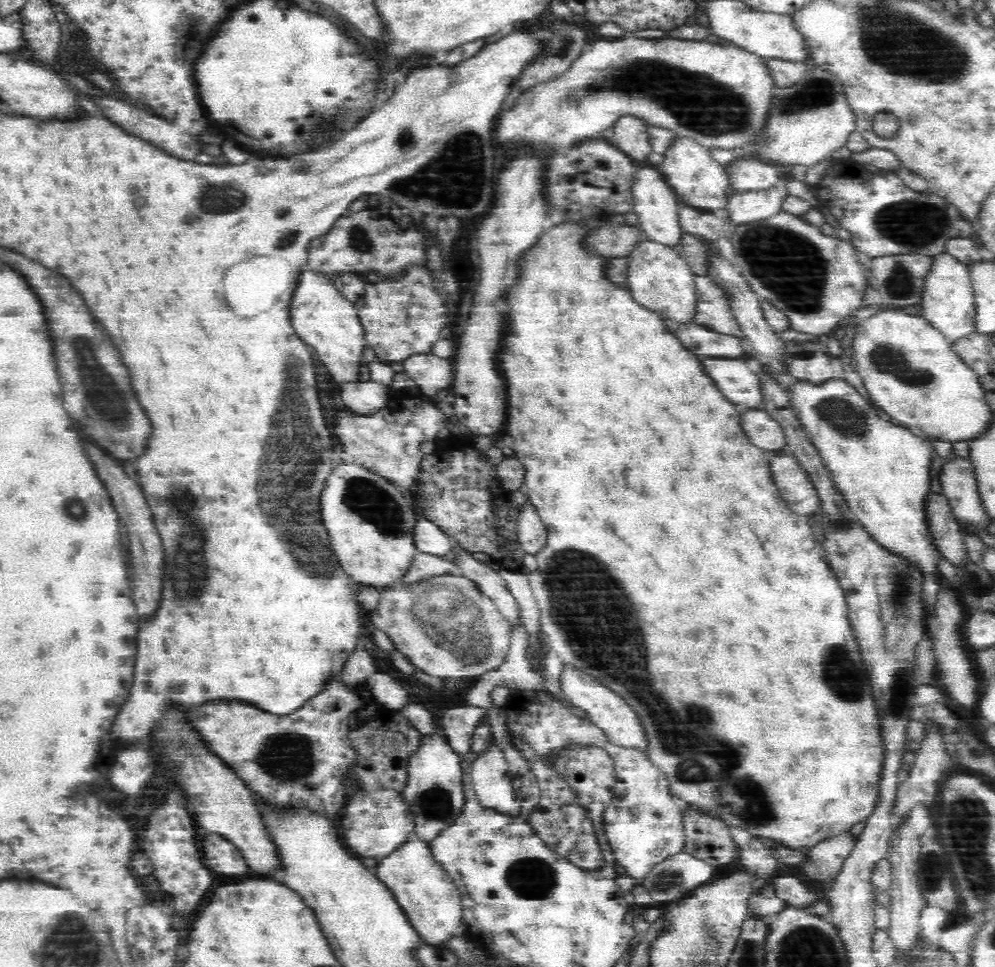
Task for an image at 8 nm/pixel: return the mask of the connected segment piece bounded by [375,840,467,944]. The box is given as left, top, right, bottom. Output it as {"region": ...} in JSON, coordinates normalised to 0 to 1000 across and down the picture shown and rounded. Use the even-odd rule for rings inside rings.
{"region":[[[408,870],[384,887],[377,903],[392,917],[411,952],[429,976],[447,974],[452,968],[469,967],[462,923],[448,899],[438,891],[430,871]]]}

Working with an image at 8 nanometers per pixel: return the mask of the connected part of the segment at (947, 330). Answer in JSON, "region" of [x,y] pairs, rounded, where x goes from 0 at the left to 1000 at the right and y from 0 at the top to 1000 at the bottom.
{"region":[[[951,262],[939,267],[937,281],[930,290],[926,327],[957,354],[982,342],[982,316],[975,290],[974,277]]]}

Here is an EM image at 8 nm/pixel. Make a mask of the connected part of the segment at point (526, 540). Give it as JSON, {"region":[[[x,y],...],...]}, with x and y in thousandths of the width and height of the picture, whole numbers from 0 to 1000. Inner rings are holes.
{"region":[[[530,518],[524,525],[520,540],[520,555],[525,569],[539,576],[551,563],[550,552],[550,546],[541,535],[539,526]]]}

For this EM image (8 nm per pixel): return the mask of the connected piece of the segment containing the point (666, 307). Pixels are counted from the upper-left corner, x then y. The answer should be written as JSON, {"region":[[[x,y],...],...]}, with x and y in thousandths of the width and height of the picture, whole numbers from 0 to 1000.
{"region":[[[647,249],[647,252],[637,257],[632,268],[633,282],[630,296],[636,304],[636,309],[643,316],[681,336],[703,336],[698,330],[703,326],[699,285],[678,257]]]}

